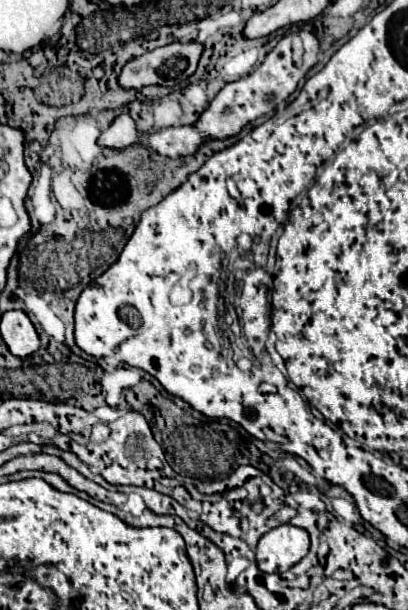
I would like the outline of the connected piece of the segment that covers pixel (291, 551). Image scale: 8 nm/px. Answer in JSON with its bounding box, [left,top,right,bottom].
[255,524,309,572]

